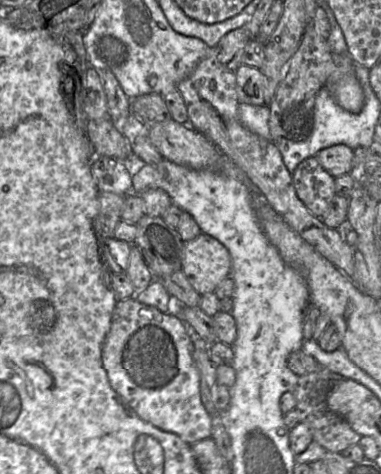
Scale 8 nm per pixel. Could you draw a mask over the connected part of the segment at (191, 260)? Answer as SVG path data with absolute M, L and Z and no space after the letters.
M200 233L183 243L182 271L192 287L202 296L212 293L227 277L230 277L232 260L225 246L212 236Z

